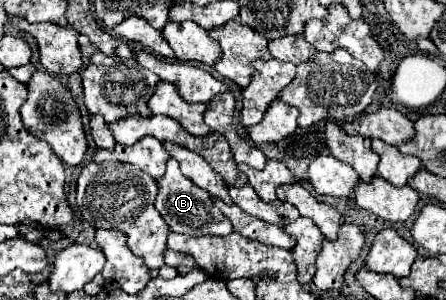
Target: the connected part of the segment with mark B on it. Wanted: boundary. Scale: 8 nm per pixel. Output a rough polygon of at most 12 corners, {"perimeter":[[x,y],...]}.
{"perimeter":[[179,171],[159,183],[155,209],[173,233],[229,235],[211,195]]}

